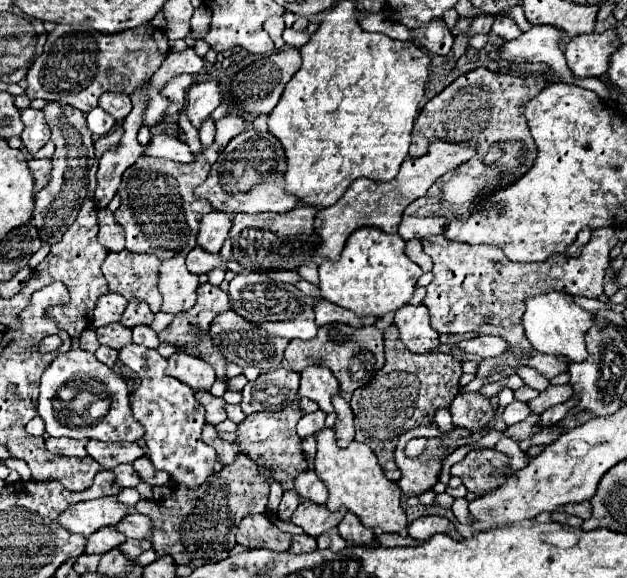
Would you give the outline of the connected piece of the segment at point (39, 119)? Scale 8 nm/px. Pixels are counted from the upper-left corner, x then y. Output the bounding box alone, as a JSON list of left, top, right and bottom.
[20,108,51,154]

